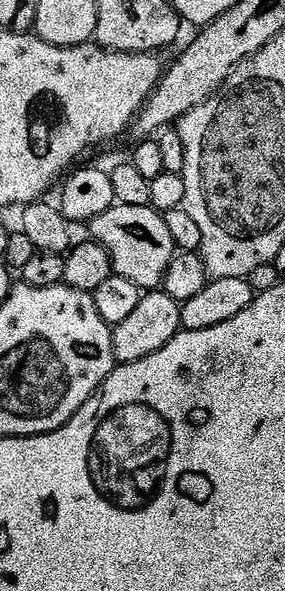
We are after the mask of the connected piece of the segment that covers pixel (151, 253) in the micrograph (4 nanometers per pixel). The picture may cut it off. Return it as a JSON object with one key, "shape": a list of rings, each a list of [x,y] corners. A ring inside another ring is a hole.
{"shape":[[[115,203],[104,214],[89,221],[88,229],[93,243],[102,245],[110,256],[114,275],[136,282],[144,290],[158,290],[163,287],[168,266],[173,262],[176,249],[172,234],[168,231],[165,215],[144,206],[124,206]]]}

